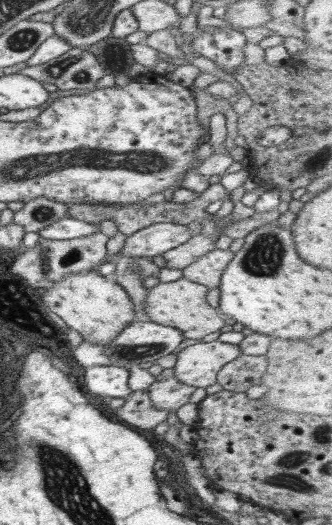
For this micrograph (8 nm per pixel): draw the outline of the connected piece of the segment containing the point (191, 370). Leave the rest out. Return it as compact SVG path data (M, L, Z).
M215 340L187 346L179 351L174 365L175 376L179 382L207 388L218 382L221 368L241 354L238 345Z

